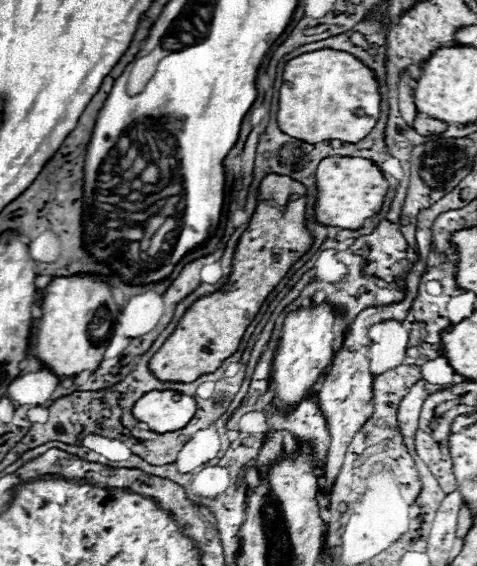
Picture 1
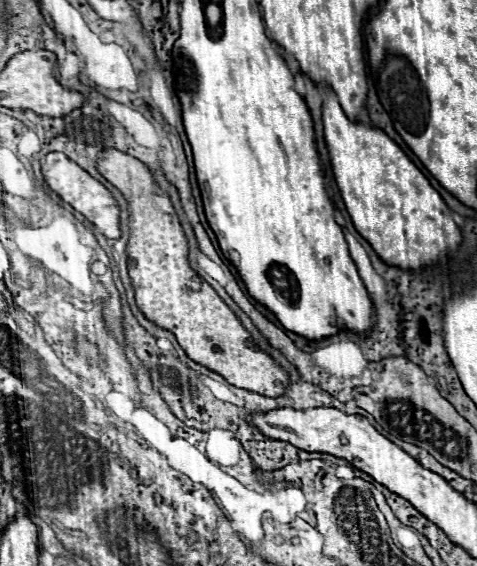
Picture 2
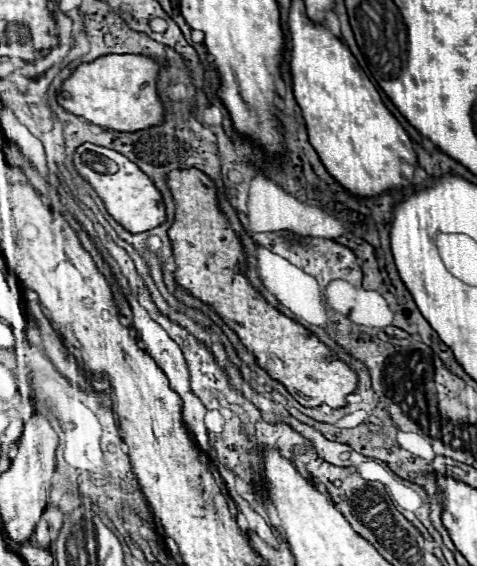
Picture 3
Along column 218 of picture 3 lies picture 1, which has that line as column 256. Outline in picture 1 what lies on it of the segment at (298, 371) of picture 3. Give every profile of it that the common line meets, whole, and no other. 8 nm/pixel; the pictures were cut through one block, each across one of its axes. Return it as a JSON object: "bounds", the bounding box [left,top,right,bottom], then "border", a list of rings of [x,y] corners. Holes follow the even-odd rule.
{"bounds":[150,174,314,382],"border":[[[268,174],[262,180],[256,212],[238,242],[228,282],[220,292],[204,296],[188,308],[174,334],[150,360],[156,378],[164,378],[164,382],[194,382],[202,374],[218,370],[238,350],[246,328],[268,294],[314,244],[306,228],[306,200],[306,186],[294,178]]]}

